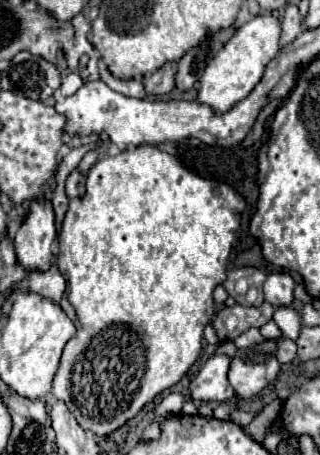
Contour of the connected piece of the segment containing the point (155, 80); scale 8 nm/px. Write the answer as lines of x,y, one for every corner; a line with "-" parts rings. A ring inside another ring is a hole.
165,62
159,70
153,74
145,76
145,90
149,96
163,96
175,88
175,72
177,64
175,62

